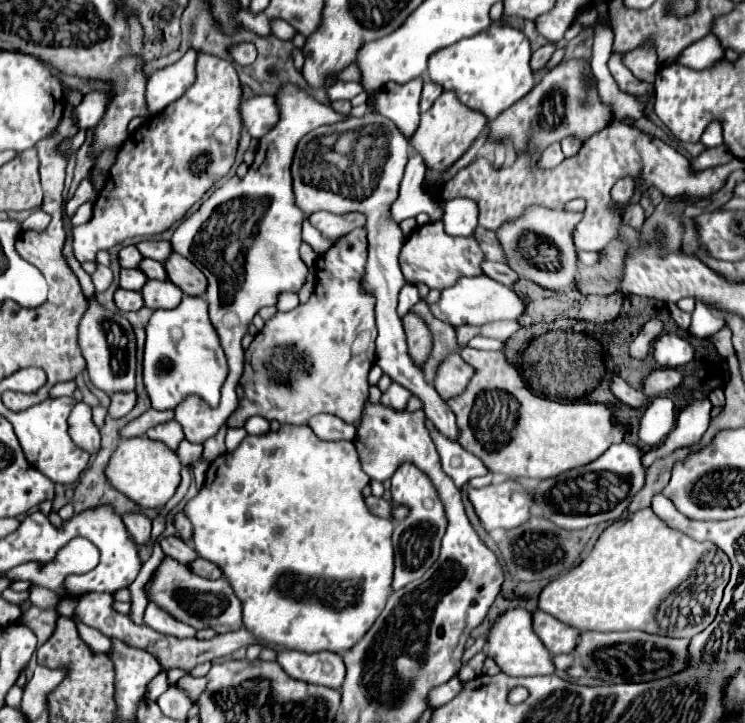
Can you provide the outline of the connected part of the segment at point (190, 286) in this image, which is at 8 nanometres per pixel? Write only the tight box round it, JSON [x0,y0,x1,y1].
[166,254,206,296]

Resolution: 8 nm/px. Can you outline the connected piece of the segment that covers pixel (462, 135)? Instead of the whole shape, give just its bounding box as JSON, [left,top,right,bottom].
[410,92,488,174]

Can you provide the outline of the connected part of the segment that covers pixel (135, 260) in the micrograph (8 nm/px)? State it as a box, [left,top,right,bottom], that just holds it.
[120,246,144,268]

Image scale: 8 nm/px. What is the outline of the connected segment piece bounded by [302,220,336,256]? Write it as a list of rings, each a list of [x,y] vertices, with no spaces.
[[[304,220],[302,224],[302,236],[304,236],[304,242],[312,246],[312,250],[318,254],[318,256],[324,256],[332,246],[336,246],[334,240],[328,240],[328,236],[324,236],[322,232],[316,232],[308,220]]]

